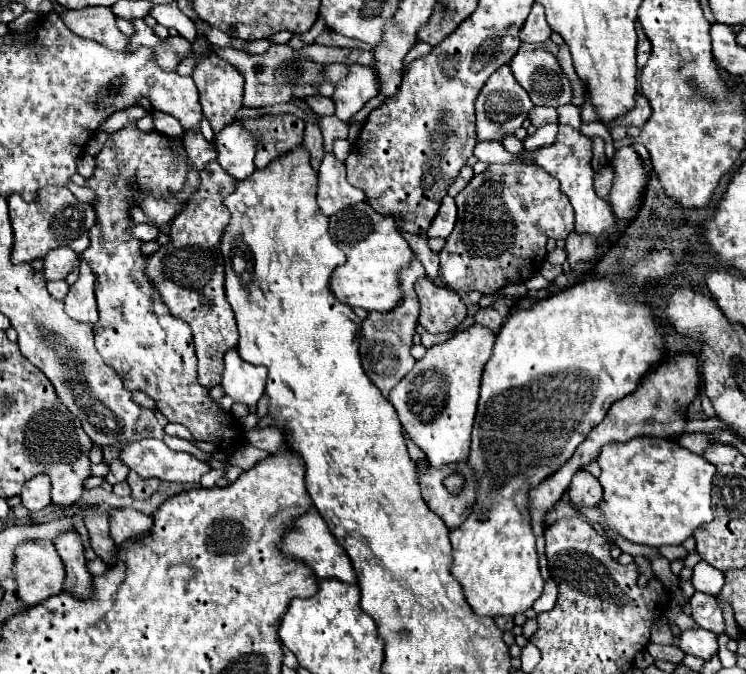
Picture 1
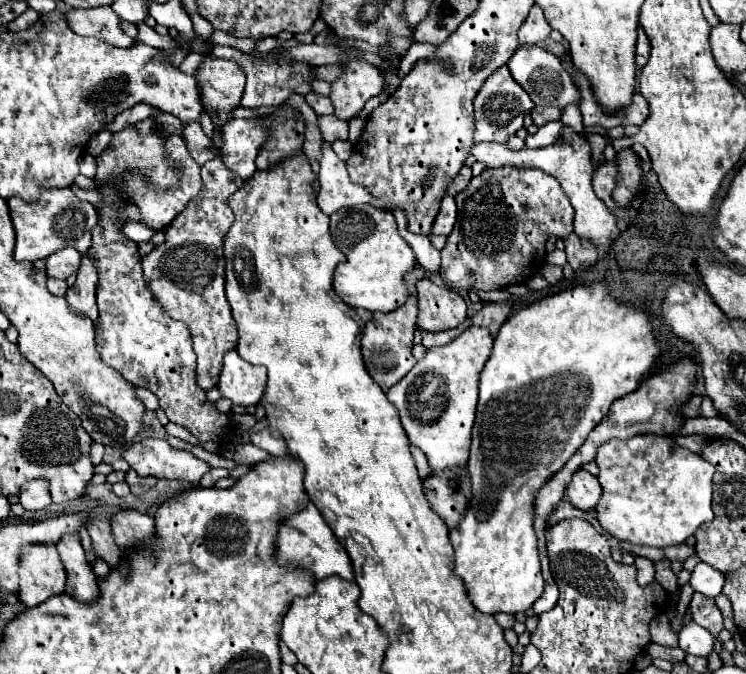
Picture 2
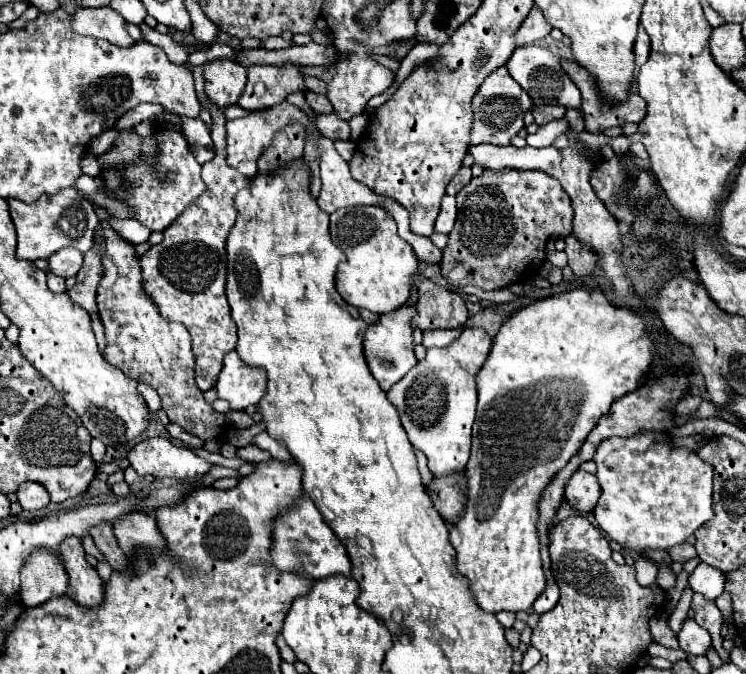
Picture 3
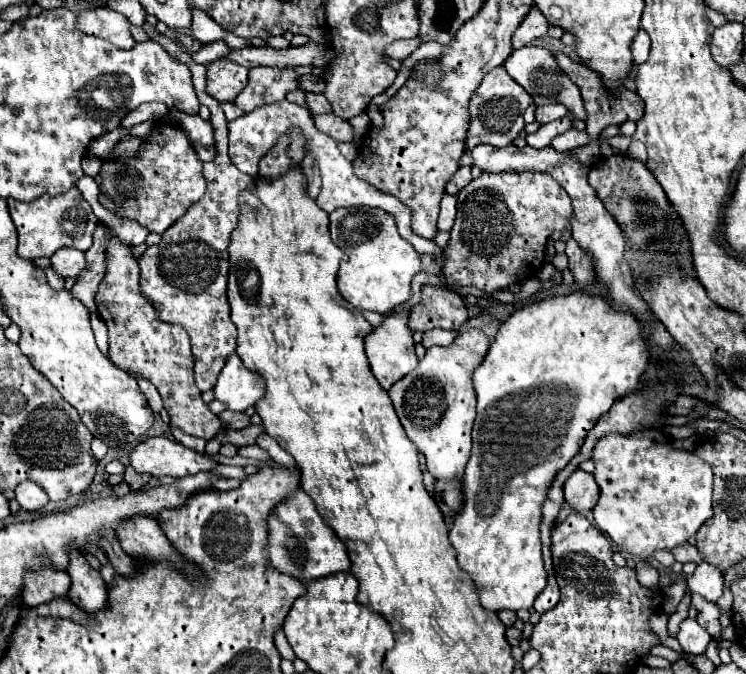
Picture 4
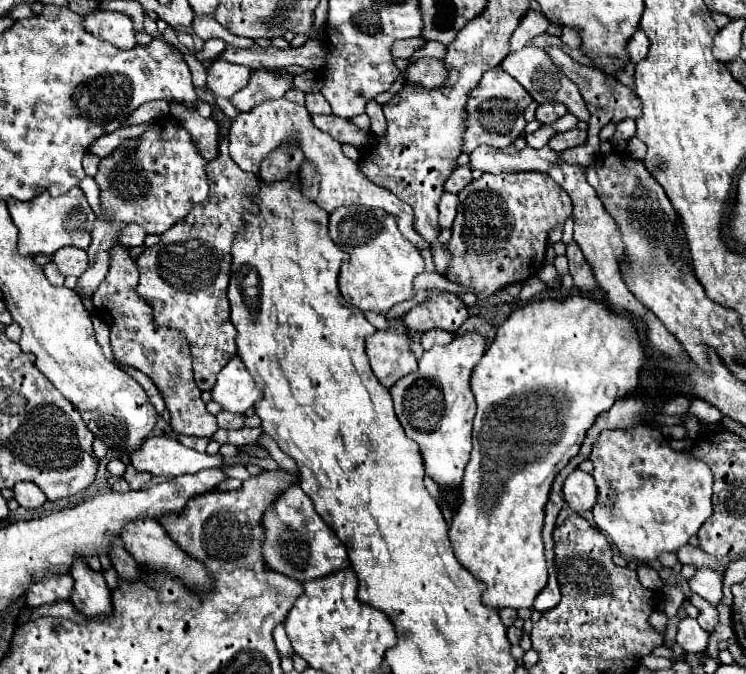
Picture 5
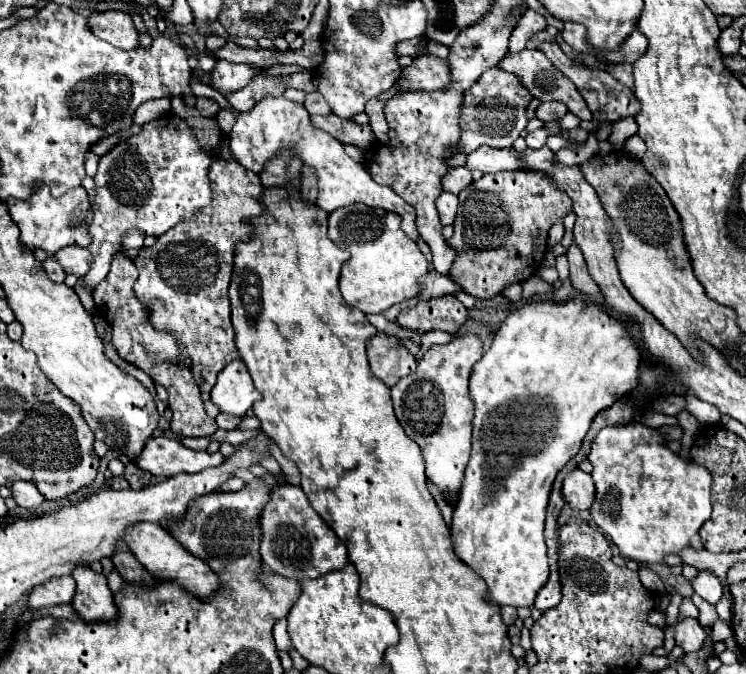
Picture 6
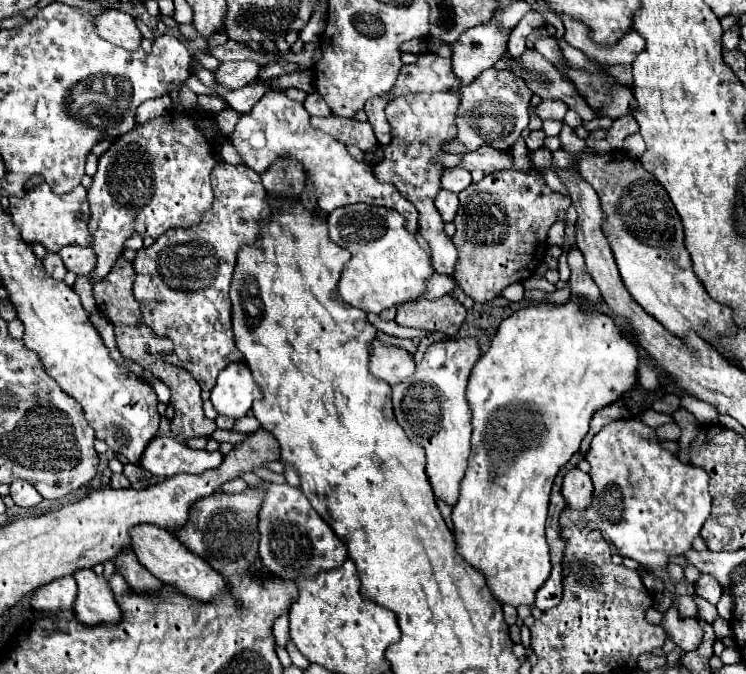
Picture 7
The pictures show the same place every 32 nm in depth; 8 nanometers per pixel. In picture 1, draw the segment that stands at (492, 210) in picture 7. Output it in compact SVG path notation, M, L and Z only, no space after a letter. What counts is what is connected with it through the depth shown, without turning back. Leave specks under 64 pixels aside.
M514 162L490 166L486 172L474 176L456 196L456 206L456 228L440 250L440 278L456 292L478 290L490 294L502 290L506 284L526 282L530 276L538 274L538 268L544 264L548 238L566 238L574 230L574 212L568 196L560 190L560 182L532 164Z

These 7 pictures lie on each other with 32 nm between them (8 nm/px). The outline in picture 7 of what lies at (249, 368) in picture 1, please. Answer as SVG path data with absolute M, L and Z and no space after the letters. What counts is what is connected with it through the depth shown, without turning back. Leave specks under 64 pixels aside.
M230 364L220 372L216 386L212 388L212 404L220 416L244 418L256 398L262 396L260 386L254 382L252 372L246 364Z

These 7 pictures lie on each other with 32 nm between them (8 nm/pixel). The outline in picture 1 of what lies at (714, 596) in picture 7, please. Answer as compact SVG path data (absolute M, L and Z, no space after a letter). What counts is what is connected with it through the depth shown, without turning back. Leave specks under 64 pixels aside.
M700 560L694 566L690 582L698 592L704 592L704 594L710 594L710 596L718 596L720 588L724 586L724 574L720 570L716 570L714 566L710 566L708 562Z

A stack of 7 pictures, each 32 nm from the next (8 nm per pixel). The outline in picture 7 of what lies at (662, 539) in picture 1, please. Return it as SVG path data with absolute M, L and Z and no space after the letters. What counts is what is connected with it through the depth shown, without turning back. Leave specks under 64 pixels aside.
M626 418L602 428L586 454L592 466L594 502L582 512L582 518L592 526L598 524L596 528L606 540L610 538L620 556L628 556L646 568L662 568L670 562L668 556L686 554L712 506L708 474L702 468L682 464L656 440L652 428L638 418Z

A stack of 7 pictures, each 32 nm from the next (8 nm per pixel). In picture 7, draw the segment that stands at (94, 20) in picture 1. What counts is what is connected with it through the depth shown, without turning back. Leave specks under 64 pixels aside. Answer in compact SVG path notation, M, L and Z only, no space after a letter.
M106 10L102 16L96 18L96 26L104 40L110 40L124 50L138 50L142 44L142 34L134 18L126 12Z

